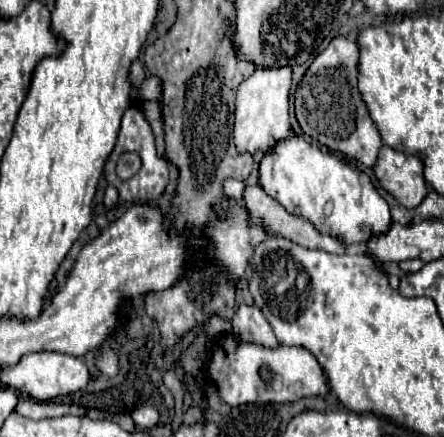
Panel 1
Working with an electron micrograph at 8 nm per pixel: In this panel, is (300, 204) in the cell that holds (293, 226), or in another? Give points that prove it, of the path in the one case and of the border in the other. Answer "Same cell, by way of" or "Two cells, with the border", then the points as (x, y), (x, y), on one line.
Two cells, with the border (258, 185), (262, 186), (262, 189), (272, 199), (278, 201), (288, 213), (307, 219), (321, 234), (339, 239), (347, 248)

